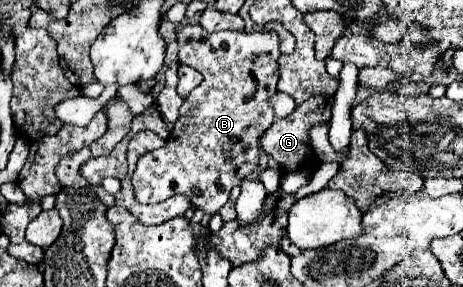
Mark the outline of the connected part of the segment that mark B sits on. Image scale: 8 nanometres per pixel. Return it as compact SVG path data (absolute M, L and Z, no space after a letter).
M199 23L181 25L177 31L179 43L179 63L197 69L203 75L203 83L187 95L181 105L179 119L173 125L171 137L161 149L145 153L137 161L133 173L135 197L141 203L161 203L175 193L187 195L195 209L203 211L201 233L209 233L209 221L219 209L227 203L229 193L235 185L241 185L243 179L259 173L259 139L275 121L271 103L267 101L277 93L279 79L279 37L275 33L247 33L247 31L217 31L209 33Z

